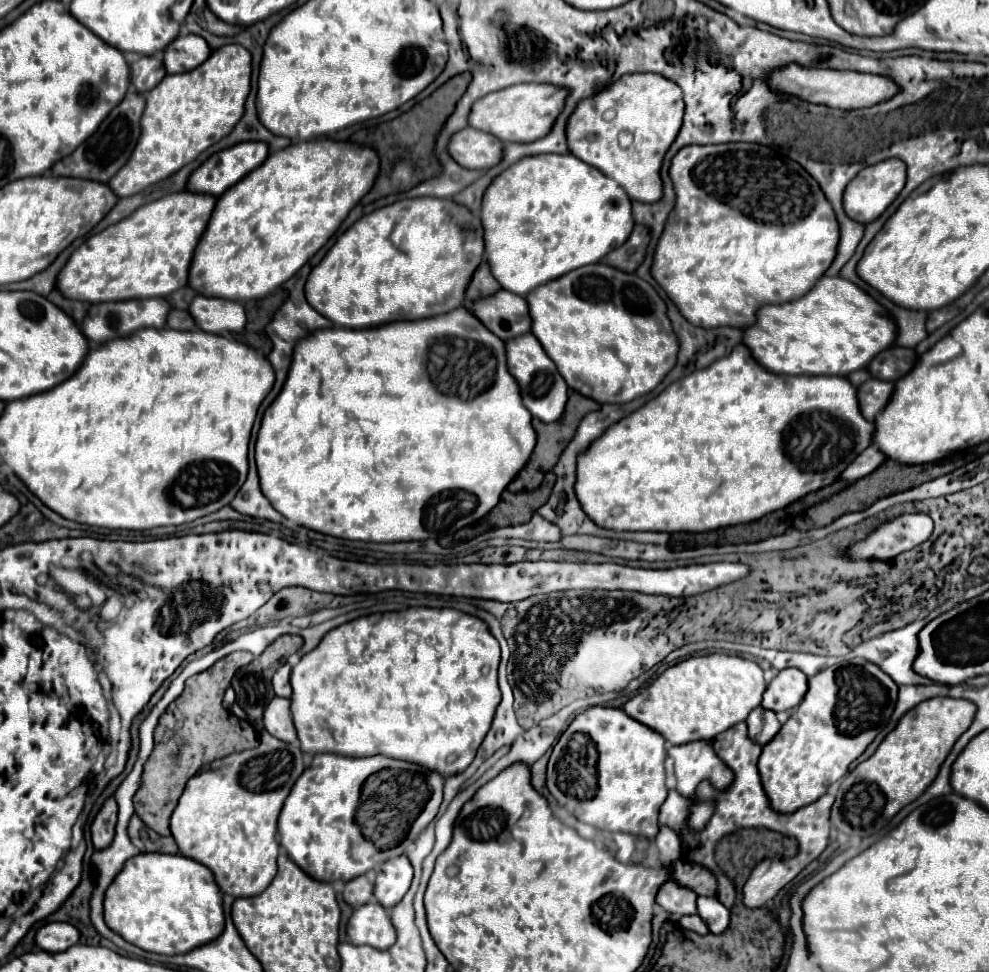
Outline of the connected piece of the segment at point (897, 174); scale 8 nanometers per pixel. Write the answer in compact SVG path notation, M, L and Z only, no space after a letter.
M886 159L876 165L864 167L846 187L844 191L844 211L850 219L866 225L874 219L878 219L886 207L900 195L902 187L906 183L906 165L900 159Z

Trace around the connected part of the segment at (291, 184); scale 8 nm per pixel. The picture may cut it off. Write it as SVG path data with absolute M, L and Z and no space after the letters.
M318 139L318 141L304 141L304 143L296 143L296 145L288 145L286 149L280 149L276 153L272 153L260 167L256 167L252 173L248 173L244 179L240 179L236 185L232 185L228 191L224 191L224 195L218 197L216 207L210 215L208 227L202 233L194 257L192 257L192 265L190 265L190 275L188 275L188 285L204 297L220 297L220 299L232 299L232 301L250 301L250 299L262 299L266 295L270 295L276 287L280 287L284 281L288 281L340 227L340 223L346 219L348 211L370 191L372 187L372 179L376 179L376 167L380 167L380 163L376 163L376 155L372 155L372 151L368 151L368 147L356 147L356 145L346 145L346 143L338 143L338 141L330 141L330 139Z

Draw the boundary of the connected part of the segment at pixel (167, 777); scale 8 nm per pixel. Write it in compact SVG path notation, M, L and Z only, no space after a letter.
M230 653L206 671L190 677L182 695L160 717L160 723L154 731L156 745L148 763L144 765L142 787L134 795L136 815L158 835L170 835L170 815L176 809L176 803L190 777L216 759L258 747L240 743L242 731L230 723L230 713L222 707L222 697L230 687L230 679L252 659L252 653Z

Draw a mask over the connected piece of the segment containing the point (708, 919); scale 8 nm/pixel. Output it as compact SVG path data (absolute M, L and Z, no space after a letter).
M698 897L698 915L704 919L710 933L722 933L730 921L730 911L716 897Z

